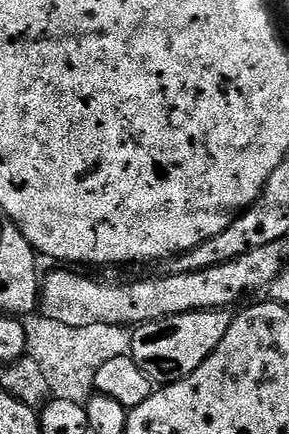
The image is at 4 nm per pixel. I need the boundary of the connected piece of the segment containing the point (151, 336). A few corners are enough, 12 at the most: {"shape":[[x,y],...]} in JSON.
{"shape":[[229,310],[144,322],[131,356],[158,387],[195,372],[231,328]]}

